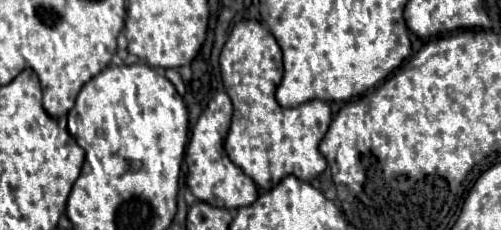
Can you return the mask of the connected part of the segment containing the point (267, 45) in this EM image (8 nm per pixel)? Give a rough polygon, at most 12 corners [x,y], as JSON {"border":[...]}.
{"border":[[260,21],[222,53],[226,153],[262,189],[316,179],[332,121],[276,101],[282,51]]}

